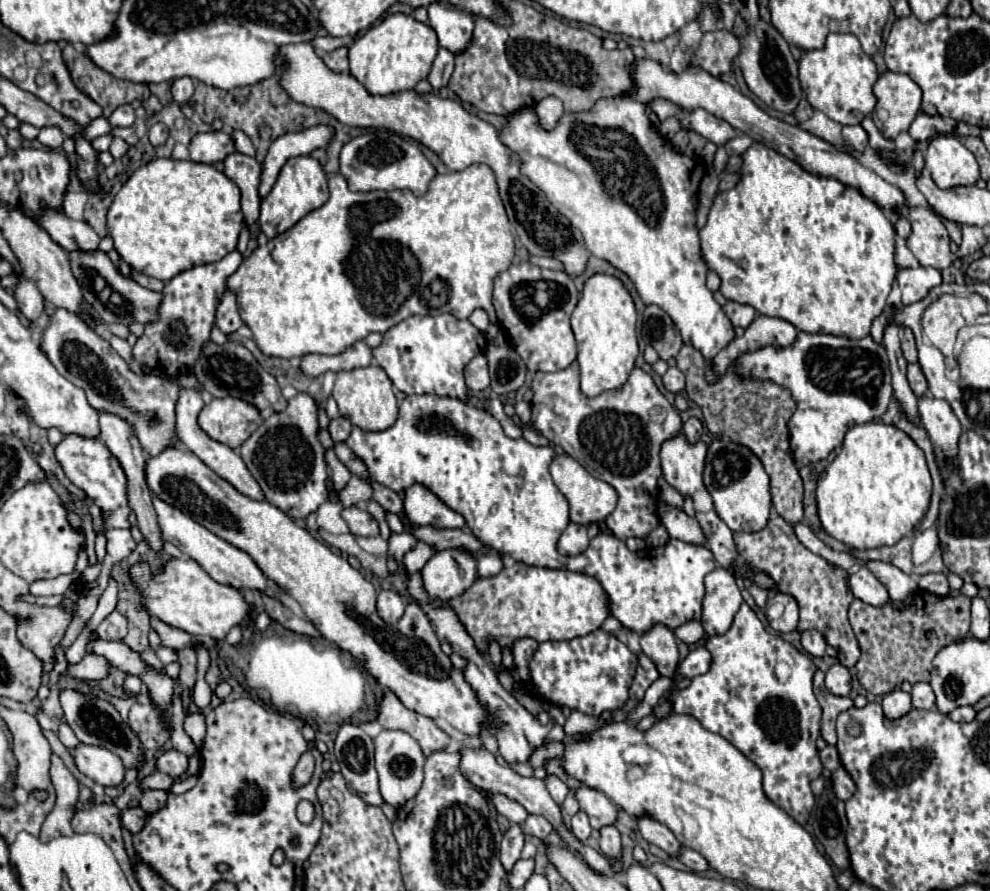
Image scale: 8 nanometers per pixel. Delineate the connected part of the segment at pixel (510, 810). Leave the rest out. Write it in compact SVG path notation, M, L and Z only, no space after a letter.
M494 794L494 806L496 806L496 810L498 810L500 814L504 814L510 822L522 824L522 822L528 818L528 812L524 814L524 806L518 804L518 802L514 802L514 800L510 800L510 798L504 796L504 794Z

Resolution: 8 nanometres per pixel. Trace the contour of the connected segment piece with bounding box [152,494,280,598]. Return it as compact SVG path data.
M152 494L152 504L154 504L154 510L158 514L158 526L162 528L164 540L170 542L170 544L174 544L176 548L180 548L192 560L196 560L206 572L210 572L210 576L214 576L214 580L218 580L222 584L234 584L236 588L264 590L266 594L270 594L274 598L280 598L278 592L274 592L272 588L266 586L266 576L262 574L262 570L254 564L254 560L246 552L242 552L240 548L236 548L236 546L228 544L226 540L218 538L210 530L206 530L204 526L200 526L198 522L194 522L190 516L186 516L184 512L180 512L176 506L166 504L164 500L160 500L154 494Z

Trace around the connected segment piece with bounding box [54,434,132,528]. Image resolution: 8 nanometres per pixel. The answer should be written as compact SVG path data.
M66 434L56 446L54 456L60 462L64 474L70 478L74 486L84 490L84 494L100 506L100 510L108 516L108 526L112 528L128 528L128 516L132 512L126 494L126 474L118 462L118 458L108 450L108 446L100 438L84 438L78 434Z

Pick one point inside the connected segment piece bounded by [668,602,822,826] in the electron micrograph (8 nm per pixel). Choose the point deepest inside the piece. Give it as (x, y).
(775, 724)

